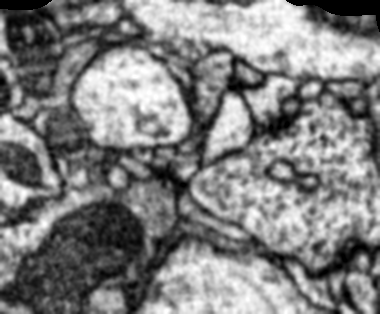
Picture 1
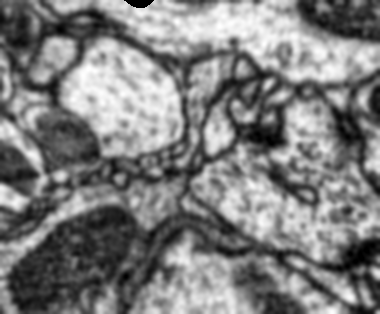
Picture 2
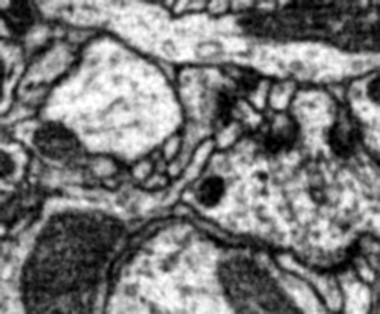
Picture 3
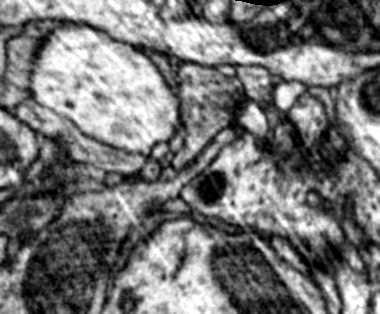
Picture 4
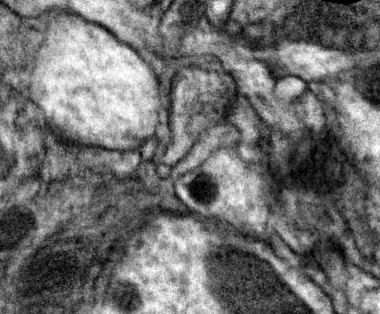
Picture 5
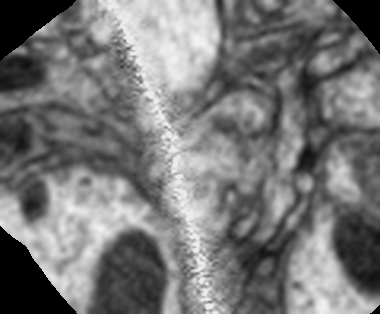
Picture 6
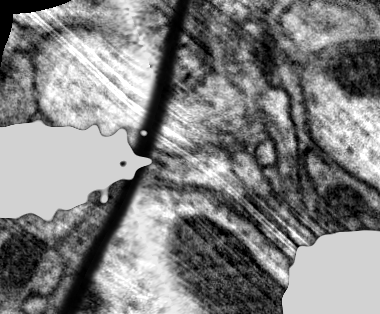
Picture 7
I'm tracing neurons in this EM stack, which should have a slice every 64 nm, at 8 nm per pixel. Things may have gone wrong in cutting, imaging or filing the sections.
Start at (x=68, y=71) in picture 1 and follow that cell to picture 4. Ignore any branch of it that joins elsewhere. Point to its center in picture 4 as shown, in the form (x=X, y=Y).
(x=19, y=49)

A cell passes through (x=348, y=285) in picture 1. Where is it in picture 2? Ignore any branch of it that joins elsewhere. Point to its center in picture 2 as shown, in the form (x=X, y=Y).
(x=379, y=276)

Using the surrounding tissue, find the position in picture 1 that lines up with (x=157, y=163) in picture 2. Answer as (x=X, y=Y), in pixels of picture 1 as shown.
(x=148, y=159)

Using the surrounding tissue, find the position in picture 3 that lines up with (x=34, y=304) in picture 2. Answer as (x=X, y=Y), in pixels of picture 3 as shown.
(x=45, y=304)

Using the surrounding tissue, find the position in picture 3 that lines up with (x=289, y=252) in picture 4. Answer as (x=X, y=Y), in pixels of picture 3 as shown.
(x=291, y=259)

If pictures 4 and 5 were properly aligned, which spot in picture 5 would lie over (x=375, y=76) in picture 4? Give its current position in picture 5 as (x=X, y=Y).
(x=376, y=73)

